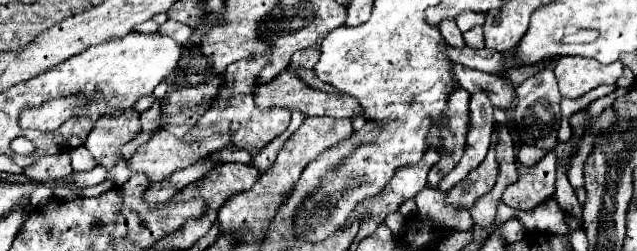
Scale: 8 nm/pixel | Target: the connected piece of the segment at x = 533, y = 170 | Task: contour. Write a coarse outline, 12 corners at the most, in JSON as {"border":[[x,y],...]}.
{"border":[[555,147],[539,165],[519,167],[503,193],[505,205],[525,211],[553,197]]}

